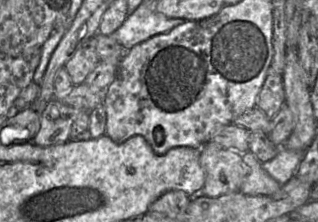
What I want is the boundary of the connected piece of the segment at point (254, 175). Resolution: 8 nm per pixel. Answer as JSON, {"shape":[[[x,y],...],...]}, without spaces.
{"shape":[[[250,152],[242,154],[247,166],[247,175],[240,186],[239,192],[245,195],[269,195],[278,191],[281,185],[263,168],[262,163]]]}

